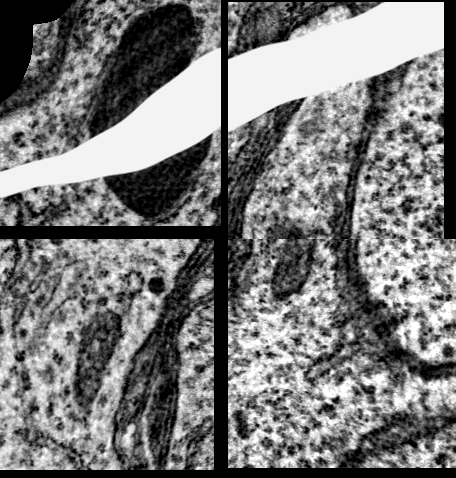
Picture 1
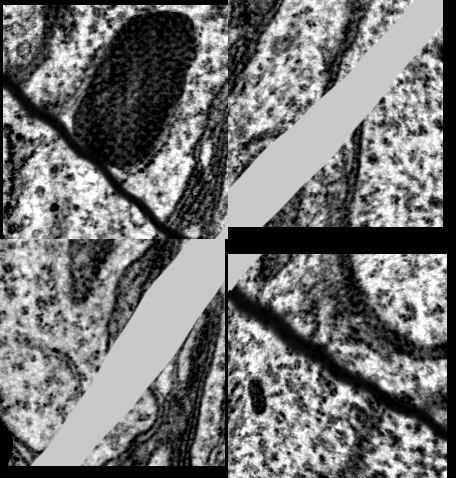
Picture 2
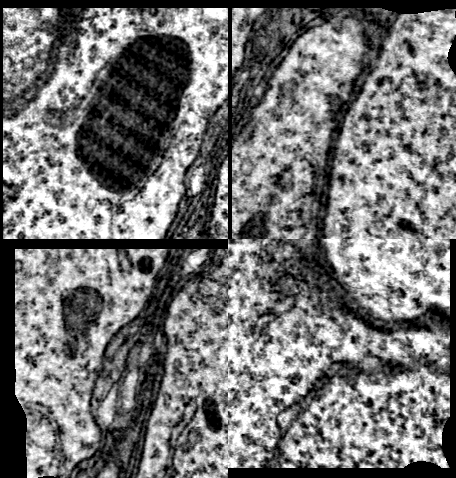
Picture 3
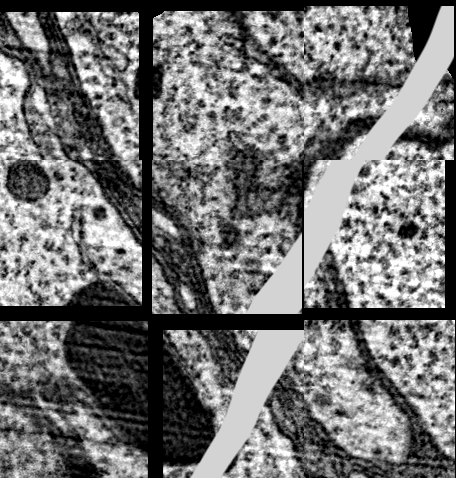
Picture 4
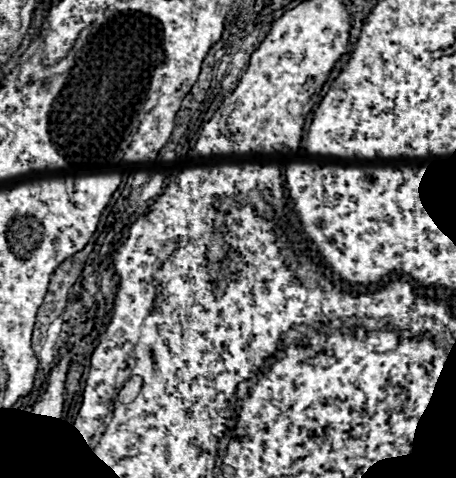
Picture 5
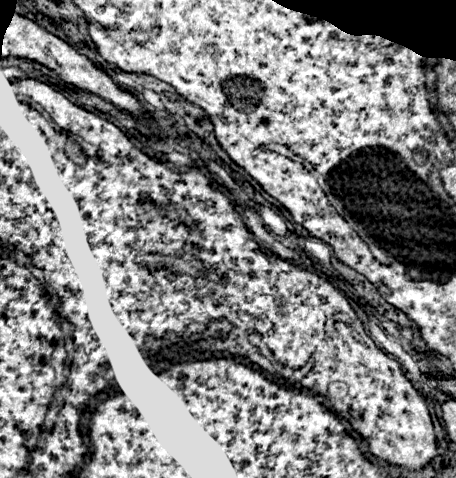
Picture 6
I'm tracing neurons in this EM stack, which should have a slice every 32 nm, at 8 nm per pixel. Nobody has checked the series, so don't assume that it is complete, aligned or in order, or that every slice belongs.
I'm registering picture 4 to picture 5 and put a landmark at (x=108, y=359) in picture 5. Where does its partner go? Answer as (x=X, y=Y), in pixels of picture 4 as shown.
(x=98, y=86)

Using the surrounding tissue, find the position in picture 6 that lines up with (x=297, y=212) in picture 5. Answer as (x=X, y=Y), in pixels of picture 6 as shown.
(x=197, y=357)

